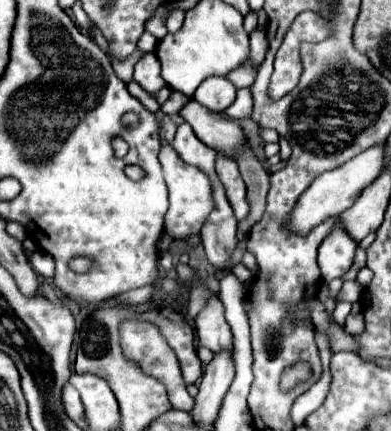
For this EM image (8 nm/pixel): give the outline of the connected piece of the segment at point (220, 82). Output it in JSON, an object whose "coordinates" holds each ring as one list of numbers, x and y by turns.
{"coordinates":[[207,77,195,91,193,99,211,111,223,113,235,101,235,93,235,85,225,77]]}

